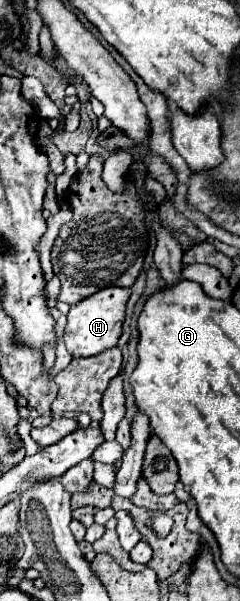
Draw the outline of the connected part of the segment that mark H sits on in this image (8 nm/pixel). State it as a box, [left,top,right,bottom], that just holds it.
[65,288,131,356]

